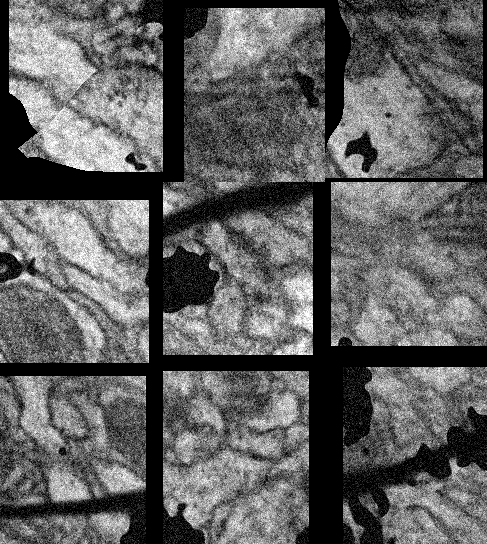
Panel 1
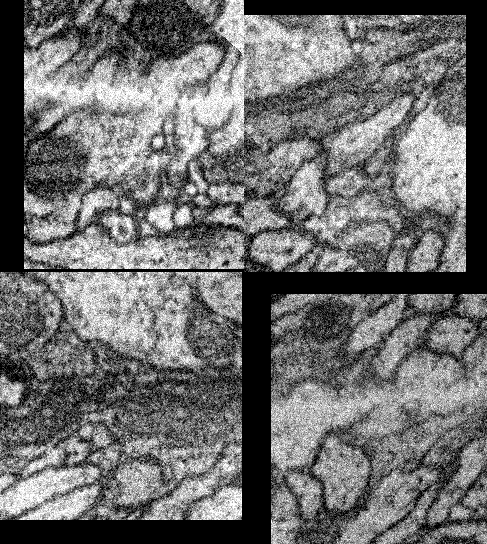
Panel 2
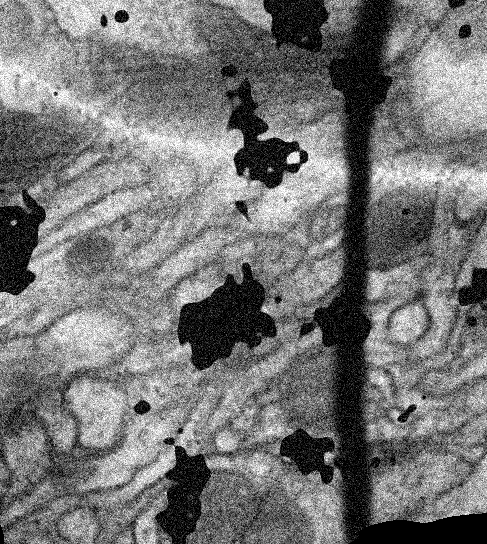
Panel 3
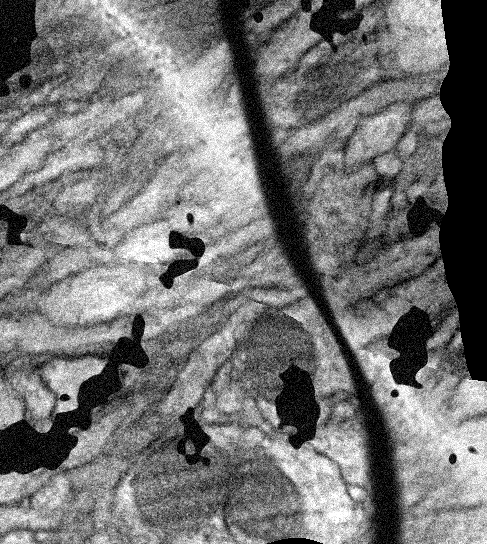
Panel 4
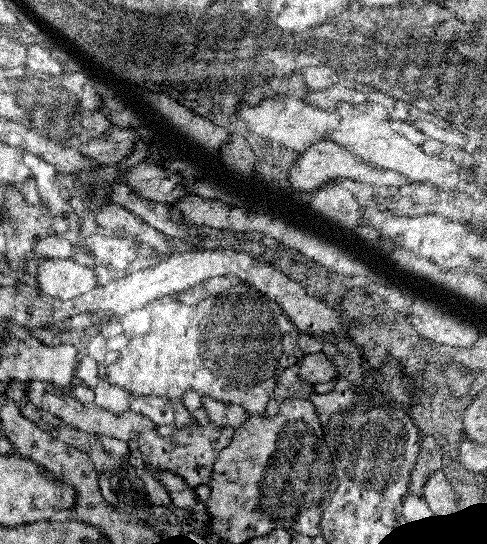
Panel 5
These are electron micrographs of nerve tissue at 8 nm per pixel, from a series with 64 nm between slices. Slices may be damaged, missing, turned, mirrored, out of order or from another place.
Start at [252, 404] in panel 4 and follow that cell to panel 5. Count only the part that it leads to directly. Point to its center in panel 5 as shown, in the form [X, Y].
[288, 386]

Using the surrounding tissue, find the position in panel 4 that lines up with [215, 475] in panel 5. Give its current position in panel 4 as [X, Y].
[340, 478]

